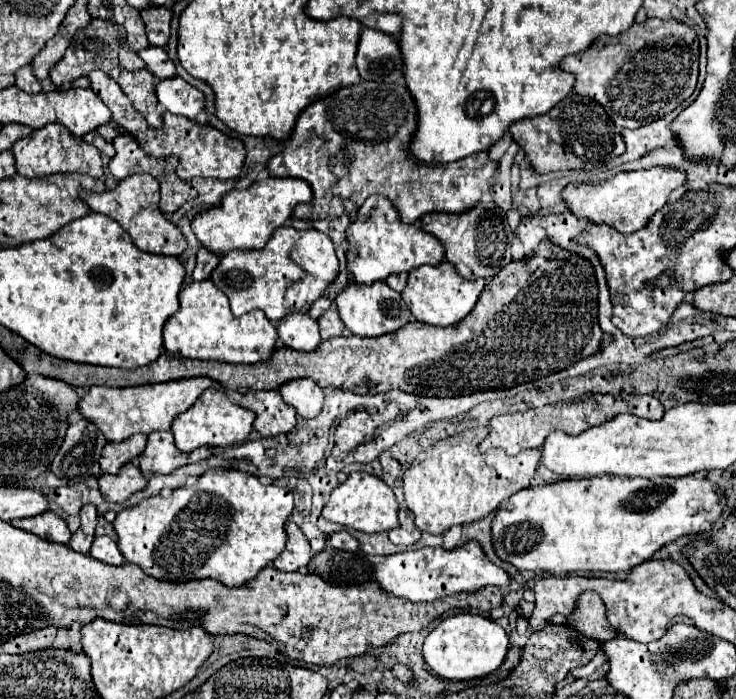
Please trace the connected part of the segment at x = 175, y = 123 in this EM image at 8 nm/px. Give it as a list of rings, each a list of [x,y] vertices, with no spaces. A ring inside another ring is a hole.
[[[163,114],[163,126],[161,128],[149,128],[145,132],[139,132],[135,136],[137,144],[155,158],[161,156],[177,156],[179,166],[177,166],[177,176],[183,178],[185,182],[203,176],[203,178],[237,178],[245,160],[245,146],[239,138],[229,138],[227,134],[211,128],[211,126],[201,126],[195,124],[189,118],[181,118],[177,114]]]

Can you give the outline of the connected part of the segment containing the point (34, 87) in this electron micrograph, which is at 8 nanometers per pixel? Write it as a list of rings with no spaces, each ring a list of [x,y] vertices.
[[[23,66],[15,72],[15,86],[21,88],[23,92],[29,92],[29,94],[37,94],[41,92],[41,84],[37,78],[33,78],[33,72],[31,72],[31,66]]]

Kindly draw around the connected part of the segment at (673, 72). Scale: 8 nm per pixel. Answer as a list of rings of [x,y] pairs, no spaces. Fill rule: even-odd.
[[[647,18],[643,24],[633,24],[619,36],[601,36],[581,54],[565,56],[561,70],[575,74],[575,92],[597,100],[615,126],[641,128],[657,118],[663,118],[687,100],[697,84],[699,42],[683,22]]]

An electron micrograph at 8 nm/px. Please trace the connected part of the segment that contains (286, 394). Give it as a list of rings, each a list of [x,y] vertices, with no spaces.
[[[293,380],[287,382],[285,386],[279,388],[281,396],[285,398],[287,404],[291,404],[299,416],[303,418],[313,418],[321,412],[323,408],[323,390],[317,386],[317,382],[313,380]]]

